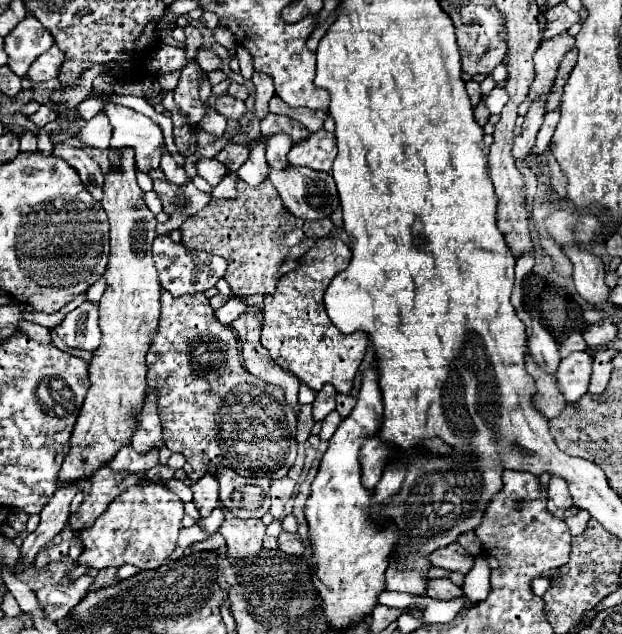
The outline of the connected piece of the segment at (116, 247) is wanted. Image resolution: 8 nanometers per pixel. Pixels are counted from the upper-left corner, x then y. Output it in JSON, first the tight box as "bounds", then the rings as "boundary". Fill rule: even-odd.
{"bounds":[60,149,161,483],"boundary":[[[122,149],[120,167],[110,167],[104,179],[104,197],[102,207],[110,221],[110,259],[108,259],[108,287],[100,299],[100,329],[102,329],[102,343],[94,351],[94,359],[90,361],[90,389],[86,393],[84,405],[74,425],[72,441],[68,457],[64,457],[64,465],[60,469],[60,483],[88,479],[100,465],[112,461],[116,449],[130,441],[132,437],[132,409],[140,407],[140,401],[146,393],[146,353],[152,343],[152,333],[156,331],[158,317],[160,317],[161,285],[158,273],[152,261],[152,241],[156,239],[156,217],[148,209],[144,201],[144,191],[136,183],[136,169],[134,169],[134,149]]]}

